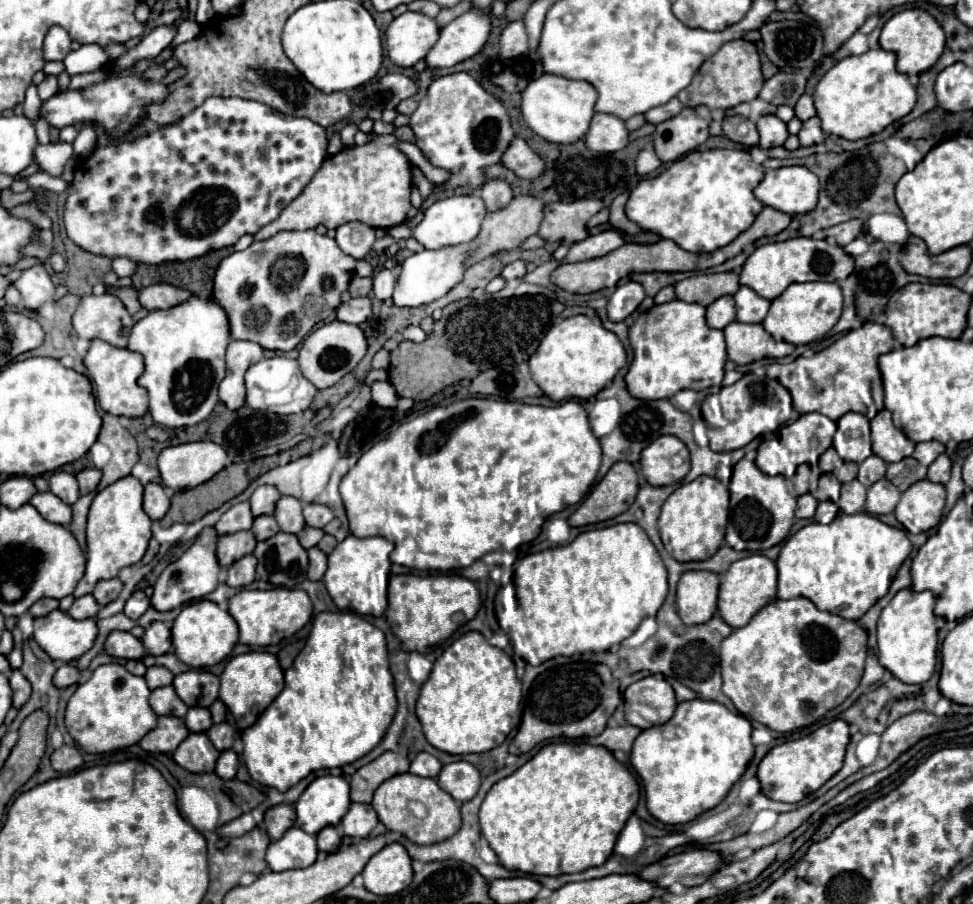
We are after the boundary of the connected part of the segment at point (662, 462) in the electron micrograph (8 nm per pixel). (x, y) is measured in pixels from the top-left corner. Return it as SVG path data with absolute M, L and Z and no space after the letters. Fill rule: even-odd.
M662 435L642 451L640 465L650 485L676 485L690 471L690 455L678 437Z

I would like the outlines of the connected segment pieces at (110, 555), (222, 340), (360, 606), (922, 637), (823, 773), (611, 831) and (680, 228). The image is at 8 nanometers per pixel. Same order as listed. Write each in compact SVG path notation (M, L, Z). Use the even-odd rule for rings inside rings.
M128 475L108 485L94 497L90 513L88 513L88 529L86 529L86 539L88 539L86 573L80 579L74 591L74 597L92 593L96 581L116 577L122 567L138 563L142 555L146 553L148 541L152 537L150 533L152 521L142 509L142 491L144 491L144 485L134 475Z
M190 295L186 301L170 307L170 309L154 309L150 311L144 319L140 319L132 327L132 335L128 341L130 351L138 351L144 357L146 371L138 379L142 387L148 389L150 395L150 413L156 423L166 425L166 427L188 427L204 421L214 405L218 403L218 385L226 375L226 361L224 361L224 351L230 343L230 323L226 311L214 301L214 299L202 299L198 295ZM192 361L202 361L208 363L212 369L212 377L188 377L186 367Z
M348 535L328 555L328 569L322 577L332 601L338 609L352 609L360 615L382 617L388 605L387 589L390 578L390 553L394 545L382 537L358 539Z
M902 589L894 599L882 609L878 619L878 659L896 679L918 685L932 677L936 669L939 651L938 632L947 621L934 614L934 595L930 591L916 593L912 589Z
M836 719L828 725L818 727L808 737L786 741L786 743L772 747L758 765L756 777L760 781L762 793L774 801L786 801L786 803L796 803L796 801L804 799L806 795L814 793L832 775L836 775L840 771L848 741L850 741L848 723L842 719Z
M550 743L546 747L542 747L528 763L524 763L518 771L514 771L512 775L500 779L496 785L492 785L492 789L486 793L484 801L482 801L482 835L488 841L488 845L492 847L492 851L498 855L498 861L502 867L510 869L510 871L522 871L522 873L530 873L530 875L560 875L560 873L578 873L590 867L598 867L602 865L614 849L614 843L618 839L618 833L622 831L624 823L628 821L628 817L634 813L634 807L640 799L640 787L636 783L636 779L632 777L632 773L614 759L614 755L606 749L606 747L598 747L598 745L588 745L588 743Z
M710 149L710 151L692 151L686 157L678 159L670 169L658 177L640 181L632 191L626 203L626 215L646 231L654 231L664 239L674 241L686 251L692 253L710 253L734 241L742 231L746 231L756 215L762 209L762 203L754 197L752 189L764 179L764 167L754 163L748 151L738 149Z

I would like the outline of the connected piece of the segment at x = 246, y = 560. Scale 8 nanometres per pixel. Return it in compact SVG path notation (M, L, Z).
M244 555L242 559L234 561L228 567L226 583L230 587L246 587L254 581L254 577L256 577L256 557L254 555Z

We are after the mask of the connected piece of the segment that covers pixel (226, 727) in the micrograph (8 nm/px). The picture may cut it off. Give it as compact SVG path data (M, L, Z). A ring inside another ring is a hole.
M218 723L218 725L212 725L212 729L206 731L212 745L218 749L218 751L224 751L224 749L232 749L232 743L236 739L236 729L230 725L230 723Z

